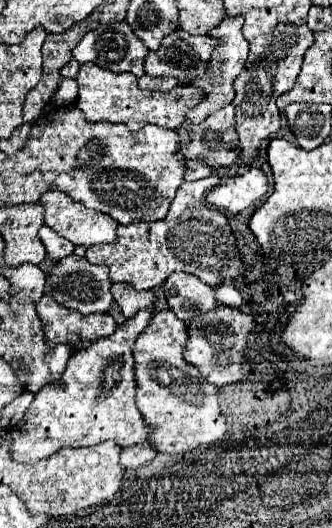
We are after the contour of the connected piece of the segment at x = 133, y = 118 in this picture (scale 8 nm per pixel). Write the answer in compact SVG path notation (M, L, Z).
M95 62L83 64L75 82L79 86L79 96L75 104L85 114L87 122L99 122L99 120L123 122L133 132L141 130L145 124L155 124L161 128L175 130L179 124L183 124L187 110L193 109L195 104L204 100L203 92L193 86L177 86L171 92L141 90L133 74L115 74L99 68Z

